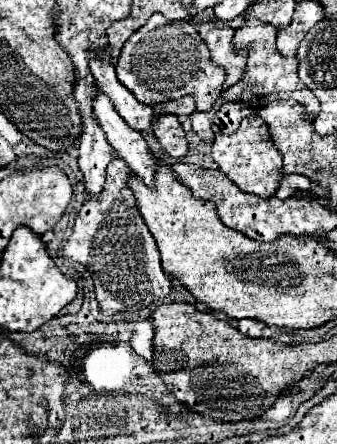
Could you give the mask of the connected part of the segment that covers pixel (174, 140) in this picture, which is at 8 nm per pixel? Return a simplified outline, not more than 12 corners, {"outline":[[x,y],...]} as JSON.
{"outline":[[156,114],[152,130],[168,156],[188,154],[174,114]]}

